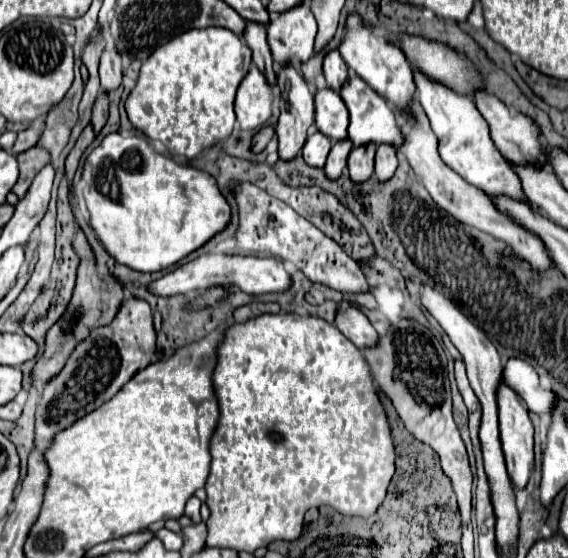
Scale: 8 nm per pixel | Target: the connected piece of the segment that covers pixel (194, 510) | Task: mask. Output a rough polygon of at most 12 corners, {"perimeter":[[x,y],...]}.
{"perimeter":[[196,496],[186,502],[186,514],[195,523],[202,522],[200,502]]}

